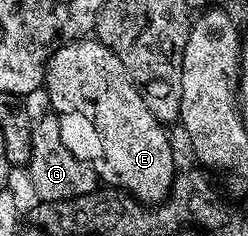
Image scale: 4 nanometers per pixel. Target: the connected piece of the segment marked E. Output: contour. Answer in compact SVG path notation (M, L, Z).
M95 38L62 45L48 60L43 87L48 88L51 111L60 118L66 150L89 164L105 185L126 191L143 204L159 204L168 197L178 165L165 125L150 114L126 66L111 48Z

